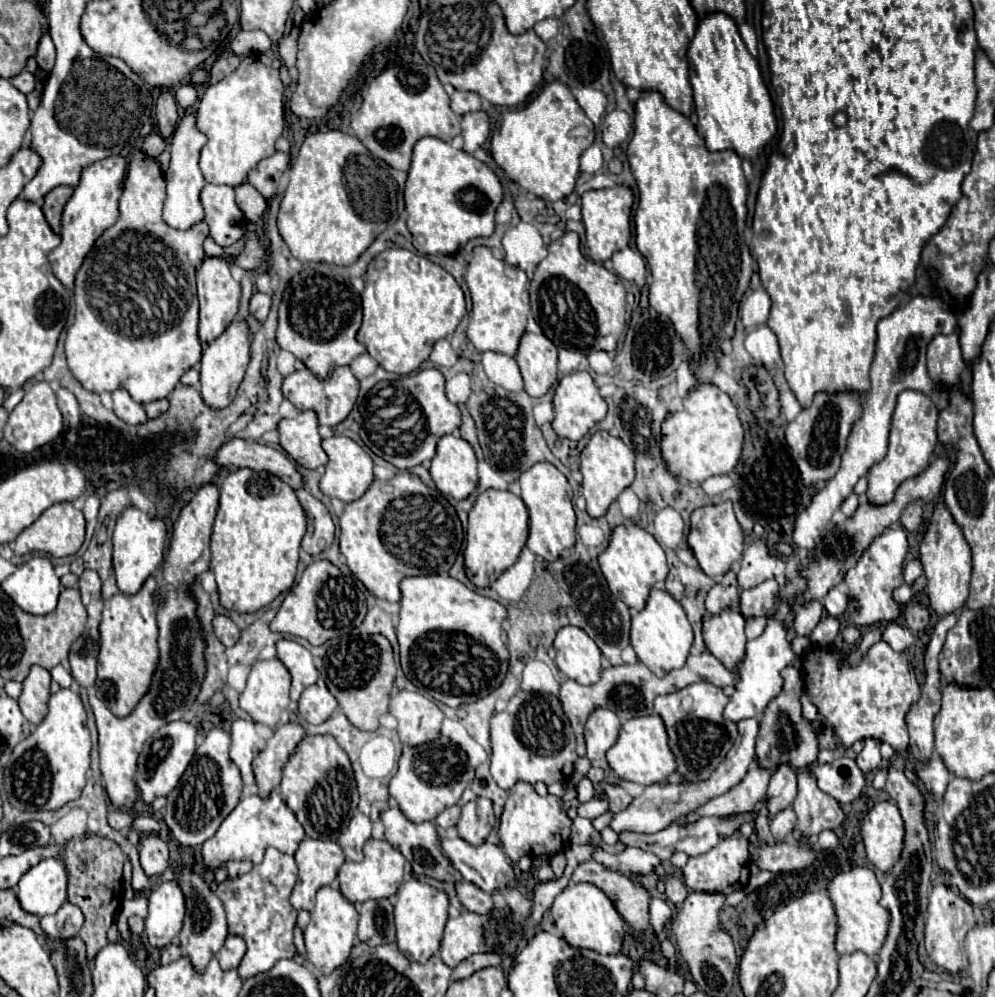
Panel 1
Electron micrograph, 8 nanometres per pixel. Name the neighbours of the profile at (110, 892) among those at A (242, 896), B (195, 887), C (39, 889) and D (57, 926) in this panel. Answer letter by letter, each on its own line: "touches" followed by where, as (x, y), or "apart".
A: apart
B: apart
C: touches (68, 876)
D: touches (80, 910)

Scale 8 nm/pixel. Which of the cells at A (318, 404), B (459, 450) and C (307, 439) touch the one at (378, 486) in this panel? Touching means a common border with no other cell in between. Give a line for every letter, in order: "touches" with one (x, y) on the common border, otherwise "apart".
A: apart
B: touches (441, 492)
C: apart

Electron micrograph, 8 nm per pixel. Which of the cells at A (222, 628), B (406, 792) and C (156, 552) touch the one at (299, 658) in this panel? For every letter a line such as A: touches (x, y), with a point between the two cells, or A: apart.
A: apart
B: apart
C: apart

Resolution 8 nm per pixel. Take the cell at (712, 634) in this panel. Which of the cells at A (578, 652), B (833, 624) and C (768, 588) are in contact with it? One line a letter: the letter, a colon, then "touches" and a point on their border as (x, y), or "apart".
A: apart
B: apart
C: touches (742, 614)

